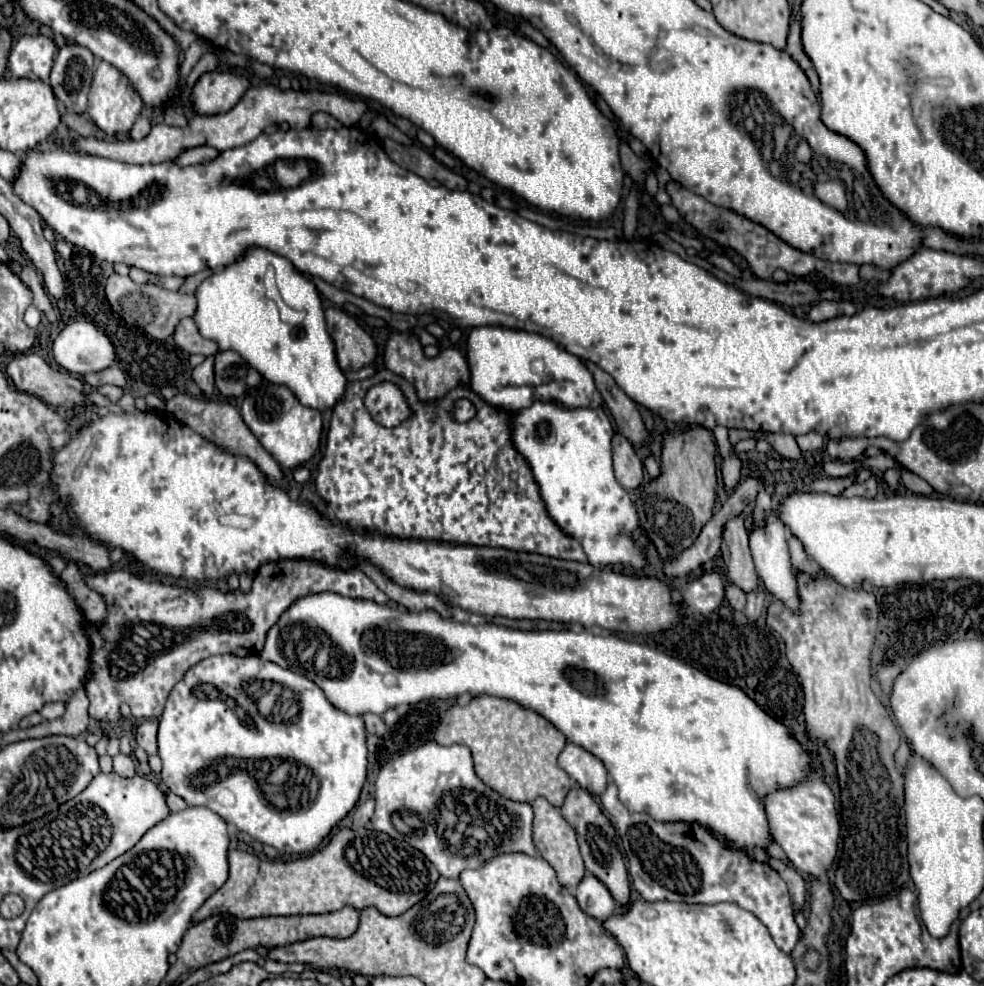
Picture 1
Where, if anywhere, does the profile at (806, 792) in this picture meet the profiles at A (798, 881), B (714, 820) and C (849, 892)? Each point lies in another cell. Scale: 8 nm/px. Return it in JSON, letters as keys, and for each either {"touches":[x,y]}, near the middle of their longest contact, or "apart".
{"A":{"touches":[795,867]},"B":{"touches":[774,790]},"C":{"touches":[839,821]}}

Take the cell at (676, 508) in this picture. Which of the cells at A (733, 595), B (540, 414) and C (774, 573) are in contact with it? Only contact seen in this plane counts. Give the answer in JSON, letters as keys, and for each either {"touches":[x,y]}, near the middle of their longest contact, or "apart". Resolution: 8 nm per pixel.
{"A":"apart","B":{"touches":[637,509]},"C":"apart"}

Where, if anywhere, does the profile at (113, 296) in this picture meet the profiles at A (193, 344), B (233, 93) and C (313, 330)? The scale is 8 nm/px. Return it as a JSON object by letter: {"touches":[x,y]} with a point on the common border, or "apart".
{"A":{"touches":[178,324]},"B":"apart","C":{"touches":[196,305]}}

